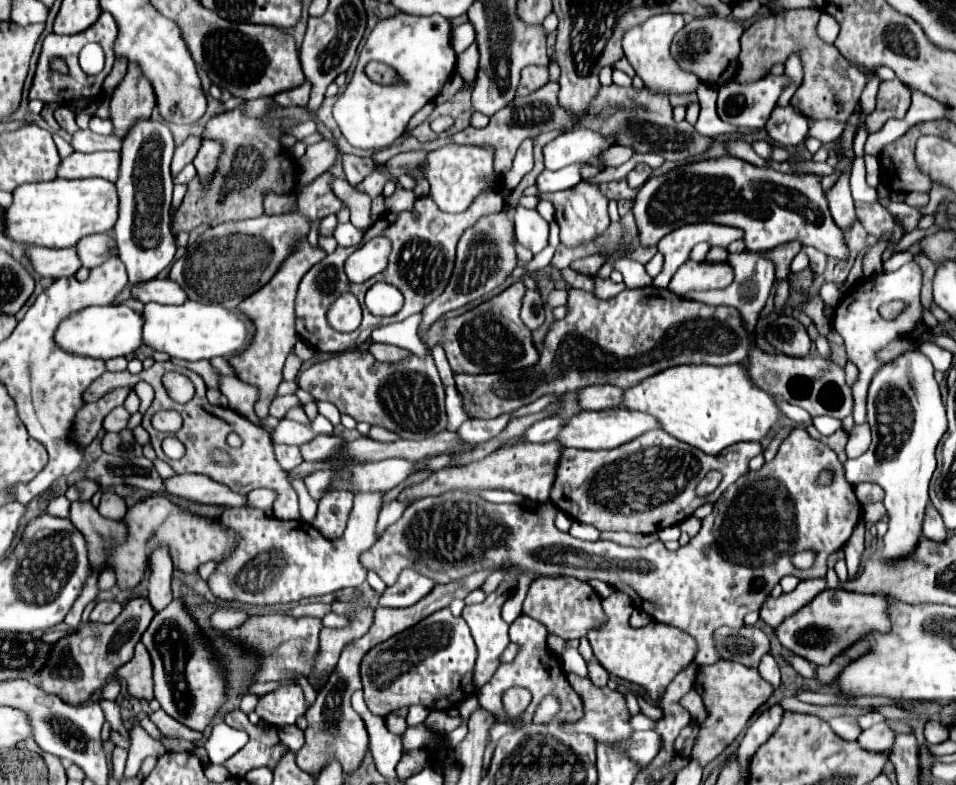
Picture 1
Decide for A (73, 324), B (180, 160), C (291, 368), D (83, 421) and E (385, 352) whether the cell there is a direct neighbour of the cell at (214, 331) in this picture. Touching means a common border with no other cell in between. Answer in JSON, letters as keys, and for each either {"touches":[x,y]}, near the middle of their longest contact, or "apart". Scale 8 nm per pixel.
{"A":{"touches":[142,328]},"B":"apart","C":"apart","D":"apart","E":"apart"}

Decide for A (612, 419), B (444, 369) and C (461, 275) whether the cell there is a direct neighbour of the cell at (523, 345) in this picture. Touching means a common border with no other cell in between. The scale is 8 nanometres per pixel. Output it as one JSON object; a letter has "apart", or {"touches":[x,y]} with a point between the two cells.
{"A":"apart","B":{"touches":[445,356]},"C":{"touches":[431,325]}}

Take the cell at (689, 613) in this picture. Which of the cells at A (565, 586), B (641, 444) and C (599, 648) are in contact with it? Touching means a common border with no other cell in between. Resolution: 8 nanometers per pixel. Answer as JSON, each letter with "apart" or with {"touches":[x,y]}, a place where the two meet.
{"A":{"touches":[573,576]},"B":{"touches":[739,477]},"C":{"touches":[681,630]}}

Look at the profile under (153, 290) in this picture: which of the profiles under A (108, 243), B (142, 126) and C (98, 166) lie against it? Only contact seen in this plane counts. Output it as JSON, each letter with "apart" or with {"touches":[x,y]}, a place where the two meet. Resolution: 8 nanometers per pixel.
{"A":"apart","B":{"touches":[146,280]},"C":"apart"}

